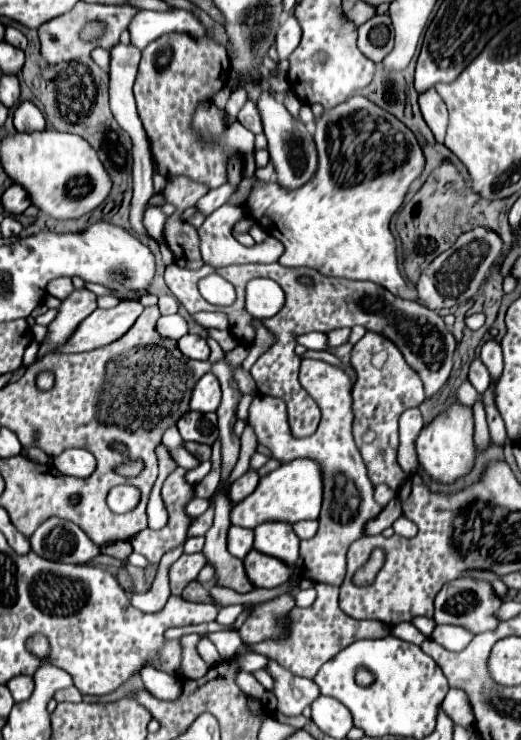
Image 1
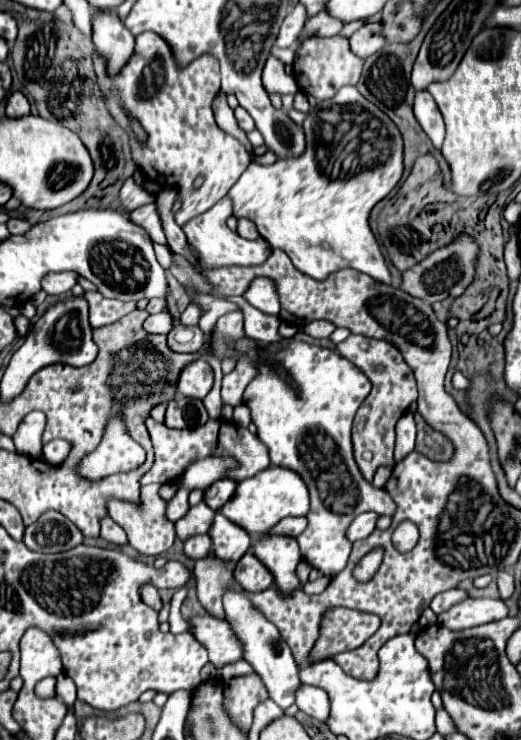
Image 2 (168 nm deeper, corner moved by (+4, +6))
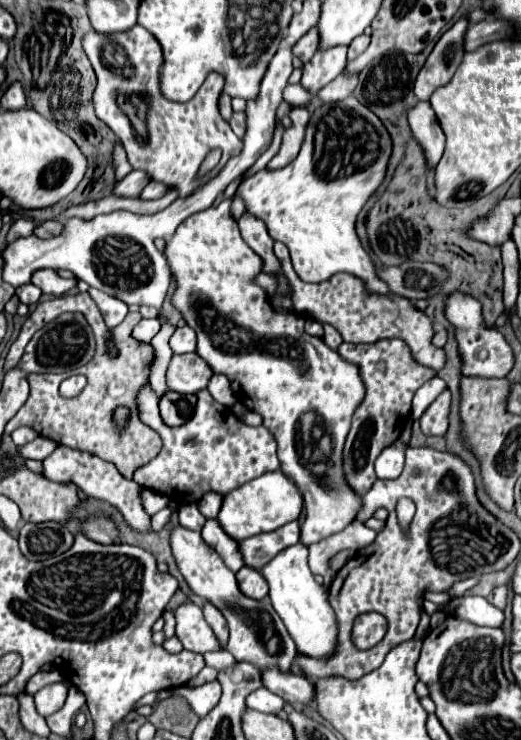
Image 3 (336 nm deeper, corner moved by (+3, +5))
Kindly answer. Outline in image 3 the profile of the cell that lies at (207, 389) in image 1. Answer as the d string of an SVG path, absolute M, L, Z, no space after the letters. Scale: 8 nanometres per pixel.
M191 352L173 356L167 368L167 386L179 394L197 394L199 390L207 388L211 376L213 370L203 358L199 358L199 354Z

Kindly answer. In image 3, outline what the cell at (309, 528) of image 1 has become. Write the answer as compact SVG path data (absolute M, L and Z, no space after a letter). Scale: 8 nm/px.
M295 520L281 526L275 532L245 538L239 542L239 548L245 558L245 564L255 570L261 570L261 566L265 566L265 562L269 562L279 550L293 546L297 542L299 542L299 522Z

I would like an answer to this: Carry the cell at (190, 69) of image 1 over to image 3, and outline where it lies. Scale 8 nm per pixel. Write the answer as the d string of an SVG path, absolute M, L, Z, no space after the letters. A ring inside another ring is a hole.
M133 26L131 30L127 30L123 34L103 34L103 36L97 34L95 30L91 30L83 38L83 50L85 50L85 44L87 44L87 58L91 60L91 66L93 66L95 74L97 74L97 88L93 92L95 112L119 136L119 140L125 146L129 164L135 170L147 172L153 180L159 180L169 188L175 188L179 192L179 198L187 198L199 186L203 186L203 182L209 182L211 178L215 178L223 170L223 166L235 154L241 152L243 142L233 134L231 126L221 118L221 114L217 110L217 100L219 100L219 94L223 90L223 76L221 74L211 72L191 100L187 100L187 102L171 102L161 92L161 78L159 76L161 76L161 66L163 66L163 54L161 54L159 42L153 38L151 32L147 32L141 26ZM117 46L123 50L121 60L117 56ZM127 60L129 60L131 74L127 74ZM213 148L221 148L221 152L223 152L221 162L215 166L215 170L211 170L205 178L201 178L197 182L199 164L203 162L203 158Z

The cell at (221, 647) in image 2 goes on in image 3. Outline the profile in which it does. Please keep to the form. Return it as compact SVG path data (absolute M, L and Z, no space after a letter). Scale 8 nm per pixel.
M181 604L175 610L175 618L177 618L177 636L183 642L185 650L199 654L221 650L221 644L215 638L211 626L205 622L199 606Z

